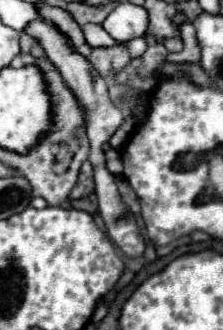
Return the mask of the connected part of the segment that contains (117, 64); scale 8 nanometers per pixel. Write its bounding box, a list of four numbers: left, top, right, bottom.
[89,43,131,77]

